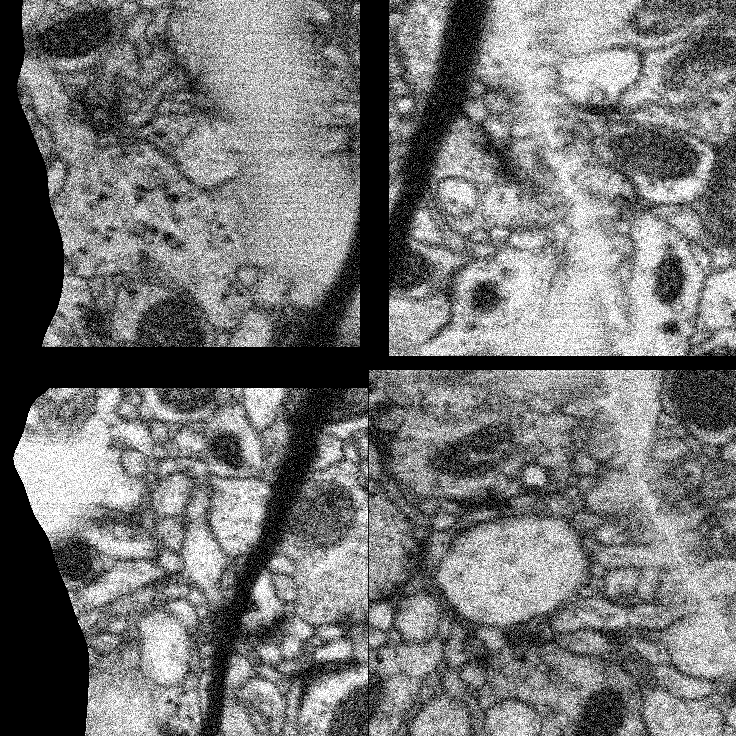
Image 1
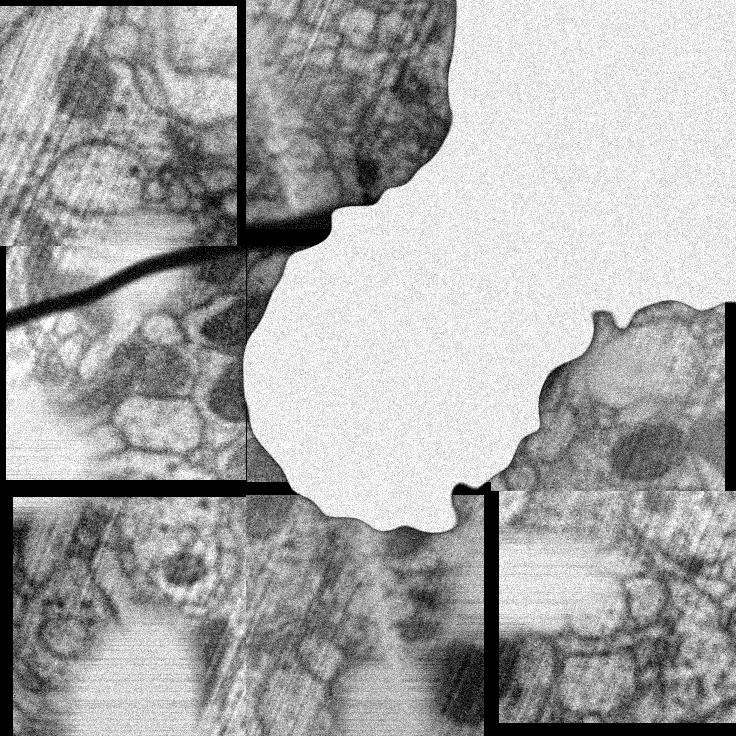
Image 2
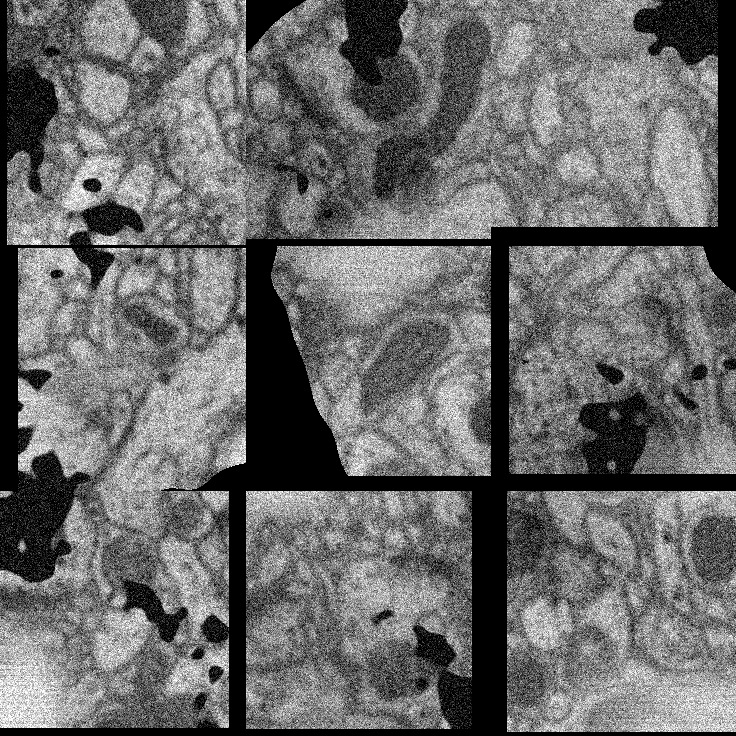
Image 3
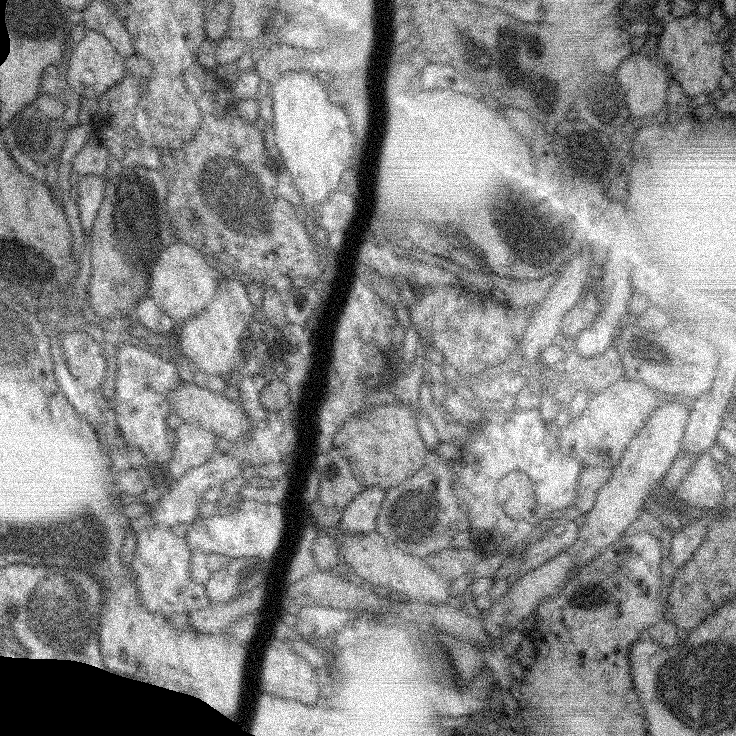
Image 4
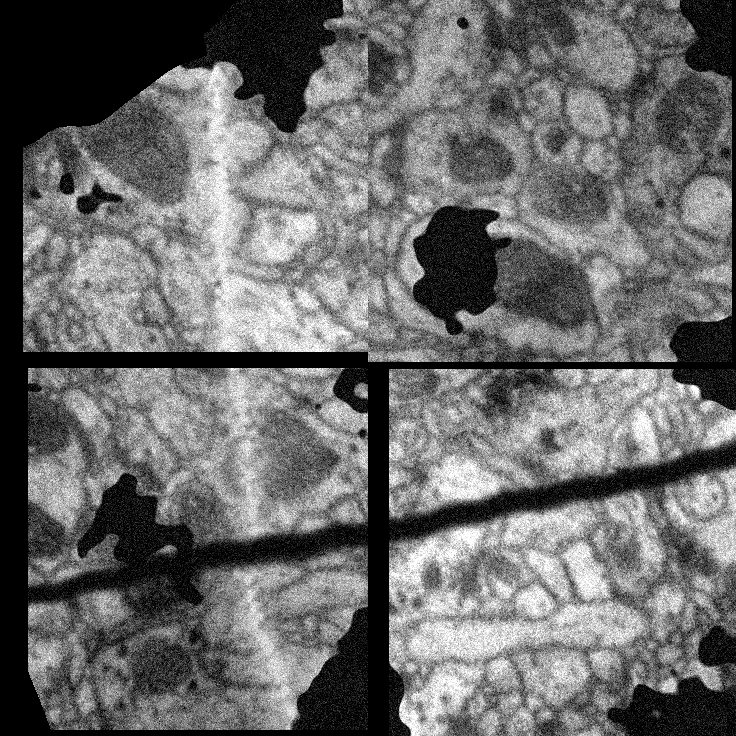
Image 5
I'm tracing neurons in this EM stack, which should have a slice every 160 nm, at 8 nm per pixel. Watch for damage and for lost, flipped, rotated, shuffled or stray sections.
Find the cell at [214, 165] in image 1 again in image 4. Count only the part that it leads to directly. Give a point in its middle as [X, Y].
[162, 561]

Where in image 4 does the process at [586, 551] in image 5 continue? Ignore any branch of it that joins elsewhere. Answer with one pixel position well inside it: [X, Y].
[360, 517]

